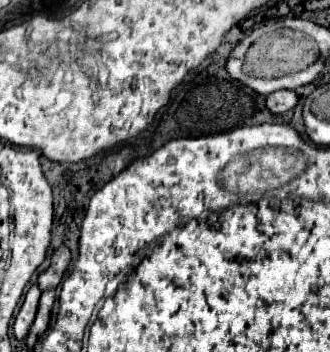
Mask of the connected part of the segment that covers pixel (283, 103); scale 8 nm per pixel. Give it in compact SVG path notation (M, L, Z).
M281 89L281 91L275 91L267 97L267 107L271 109L271 113L275 115L281 115L289 109L293 109L295 105L299 103L299 95L295 91L289 91L289 89Z

